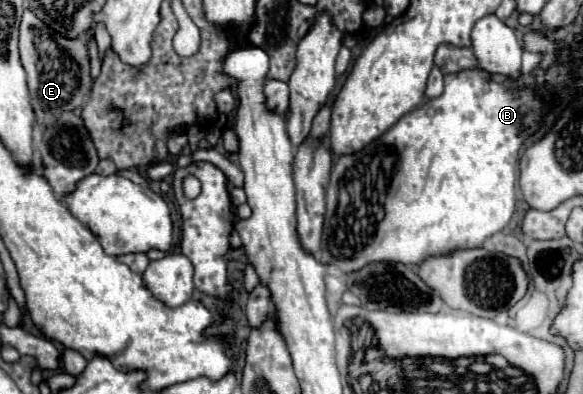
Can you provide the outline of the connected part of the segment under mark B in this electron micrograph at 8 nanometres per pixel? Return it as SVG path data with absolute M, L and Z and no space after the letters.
M467 69L467 71L445 75L445 91L439 97L435 97L435 99L427 101L427 105L421 105L421 107L409 111L407 115L403 115L387 133L383 133L377 141L369 143L363 151L339 157L339 161L333 165L331 179L327 185L327 213L325 213L323 241L321 241L321 251L319 251L319 261L323 265L335 265L343 273L353 273L355 269L363 269L363 265L379 263L379 261L399 261L403 265L419 267L427 257L447 255L447 253L453 253L455 249L481 247L485 239L489 239L491 235L505 229L505 225L511 221L511 215L515 211L515 165L517 165L517 157L519 157L519 147L523 145L523 141L529 135L533 135L537 131L539 117L551 105L545 105L533 93L533 89L505 91L503 85L487 81L487 75L489 73L483 69Z

